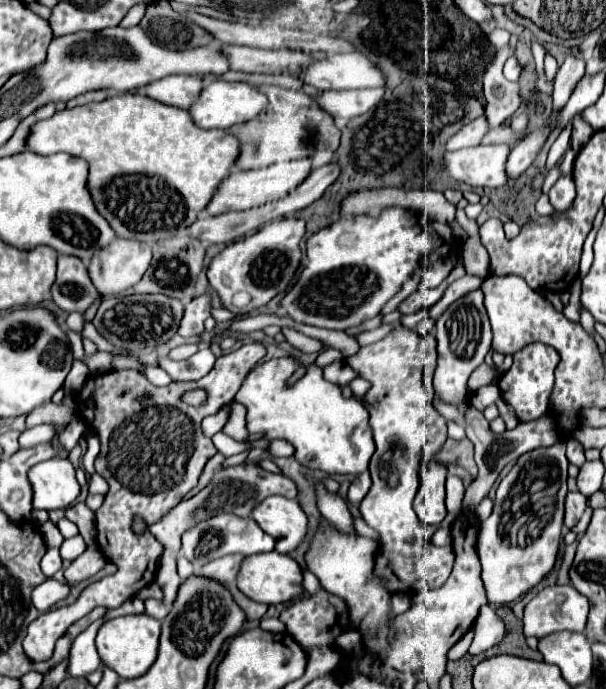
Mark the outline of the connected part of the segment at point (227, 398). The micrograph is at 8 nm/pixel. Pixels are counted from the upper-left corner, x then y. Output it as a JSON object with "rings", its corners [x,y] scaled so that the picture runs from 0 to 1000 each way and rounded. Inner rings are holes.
{"rings":[[[411,496],[391,505],[391,511],[358,520],[351,537],[338,549],[325,554],[282,554],[272,563],[246,557],[243,549],[223,537],[183,537],[150,543],[147,552],[140,552],[124,572],[127,598],[167,639],[157,682],[180,702],[180,714],[173,717],[167,737],[157,743],[160,792],[167,804],[193,821],[193,830],[144,851],[124,877],[81,885],[48,906],[38,943],[51,958],[78,958],[114,906],[137,897],[157,880],[193,882],[256,842],[266,790],[246,769],[236,775],[219,772],[219,755],[229,749],[243,763],[256,761],[325,705],[335,676],[358,659],[348,636],[332,627],[332,610],[386,582],[404,546],[434,517],[437,502]],[[322,563],[342,569],[342,581],[332,589],[315,589],[299,581],[305,569]]]}

